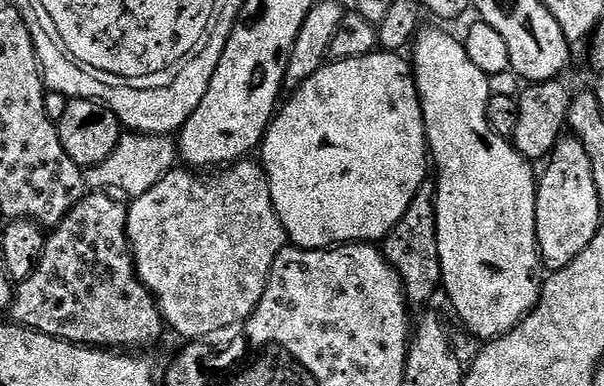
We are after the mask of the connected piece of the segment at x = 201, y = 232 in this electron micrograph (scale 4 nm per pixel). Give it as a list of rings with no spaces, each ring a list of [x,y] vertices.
[[[240,160],[224,169],[216,178],[211,178],[206,182],[203,178],[198,178],[196,171],[191,168],[176,168],[169,171],[165,177],[149,192],[145,192],[140,198],[134,199],[127,206],[127,239],[131,245],[131,254],[135,258],[135,270],[139,274],[140,280],[159,306],[159,311],[164,323],[171,326],[183,337],[183,340],[207,340],[210,334],[219,334],[222,330],[227,330],[230,326],[246,323],[251,314],[261,304],[261,296],[265,296],[267,281],[271,275],[273,264],[277,260],[279,253],[289,244],[289,239],[281,220],[275,211],[273,196],[271,195],[271,184],[267,181],[267,173],[263,171],[262,165],[255,160]]]

